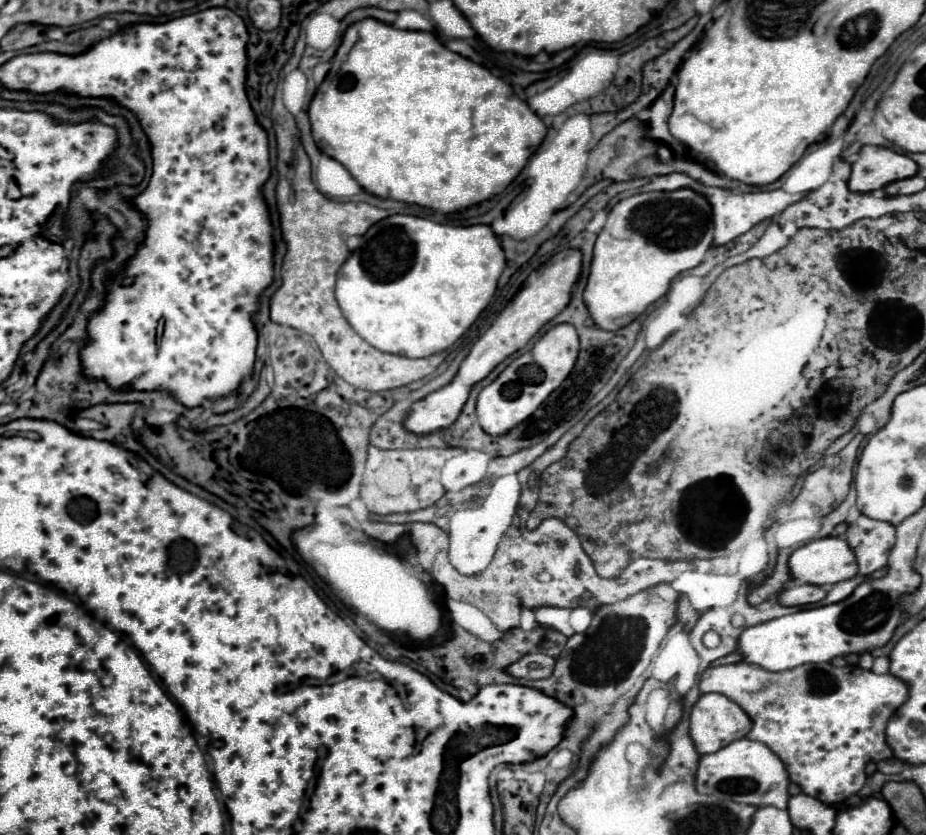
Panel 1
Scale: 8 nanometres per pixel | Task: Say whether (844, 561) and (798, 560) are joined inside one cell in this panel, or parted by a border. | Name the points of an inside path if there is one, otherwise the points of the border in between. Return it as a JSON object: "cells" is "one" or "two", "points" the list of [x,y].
{"cells":"one","points":[[821,560]]}

